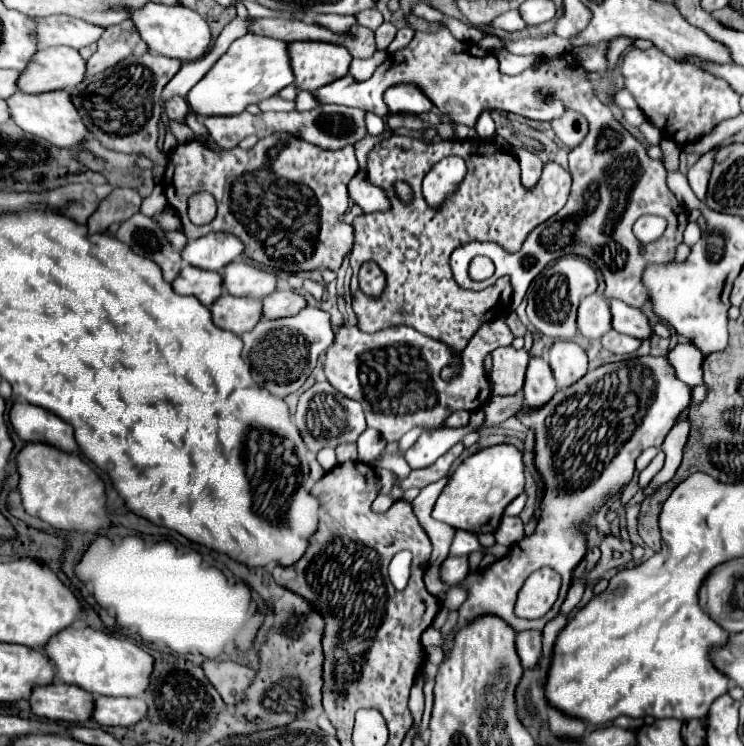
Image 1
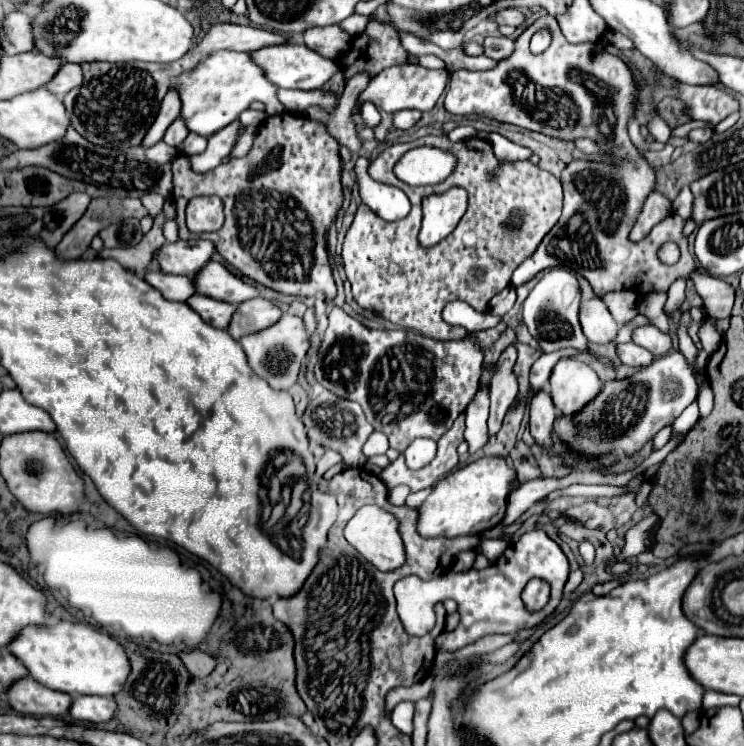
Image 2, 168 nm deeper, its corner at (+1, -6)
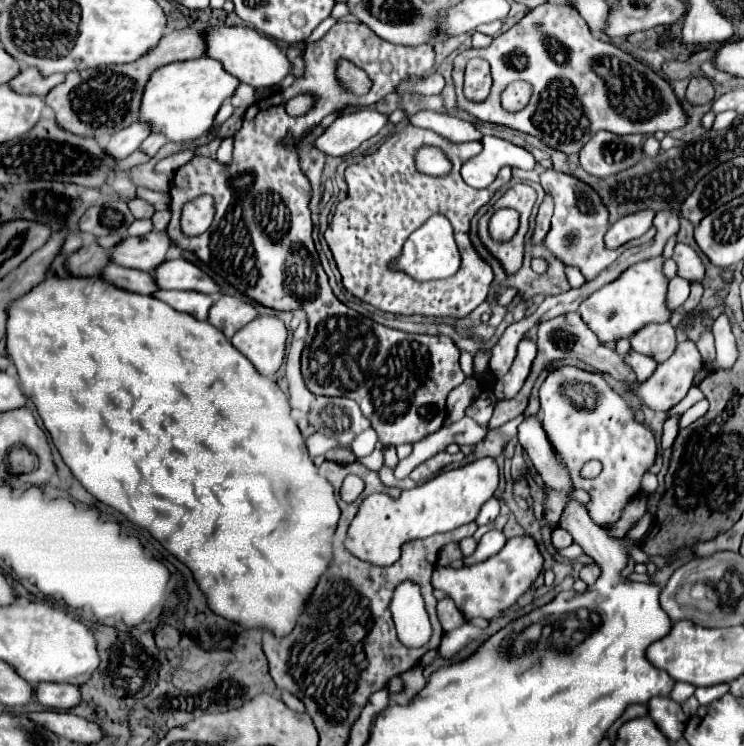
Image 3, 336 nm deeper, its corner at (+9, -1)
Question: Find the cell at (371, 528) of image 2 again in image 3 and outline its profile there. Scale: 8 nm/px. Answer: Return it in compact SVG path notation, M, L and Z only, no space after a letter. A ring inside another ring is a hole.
M482 457L464 467L440 473L430 481L402 491L398 499L390 499L384 493L368 495L352 519L344 547L360 561L368 561L370 565L386 567L400 559L400 549L406 541L424 539L428 535L446 533L458 529L466 523L472 523L482 505L494 495L500 479L500 469L492 457Z

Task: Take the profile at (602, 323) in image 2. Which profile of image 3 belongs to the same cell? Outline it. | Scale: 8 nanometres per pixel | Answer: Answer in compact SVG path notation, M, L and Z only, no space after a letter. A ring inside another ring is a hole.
M662 257L648 259L644 263L638 263L622 273L618 281L612 281L604 285L602 289L594 291L590 297L582 301L578 307L578 313L582 321L592 329L592 333L598 337L598 341L608 343L616 341L620 337L630 337L640 327L648 323L660 323L670 319L670 311L666 309L666 277L662 275Z

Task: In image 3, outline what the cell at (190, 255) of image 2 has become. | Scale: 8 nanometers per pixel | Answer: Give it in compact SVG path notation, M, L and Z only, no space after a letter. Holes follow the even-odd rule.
M152 231L142 237L126 237L112 253L112 261L124 267L154 273L168 259L168 251L172 247L174 241L166 231Z

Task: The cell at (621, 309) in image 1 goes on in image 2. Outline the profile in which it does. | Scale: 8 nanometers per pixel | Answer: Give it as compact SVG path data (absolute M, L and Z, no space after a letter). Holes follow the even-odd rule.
M656 326L636 328L634 334L632 334L632 340L634 340L638 346L650 350L656 358L668 354L670 348L672 348L672 338L670 338L670 334L658 330Z

